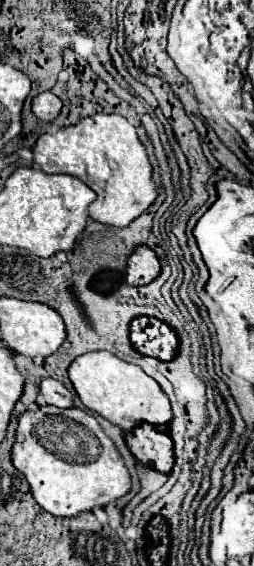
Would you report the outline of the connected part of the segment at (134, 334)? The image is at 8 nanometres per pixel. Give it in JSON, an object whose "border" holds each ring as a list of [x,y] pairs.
{"border":[[[135,317],[129,327],[129,339],[135,351],[141,355],[157,357],[161,361],[169,361],[177,353],[177,335],[175,331],[155,317]]]}

